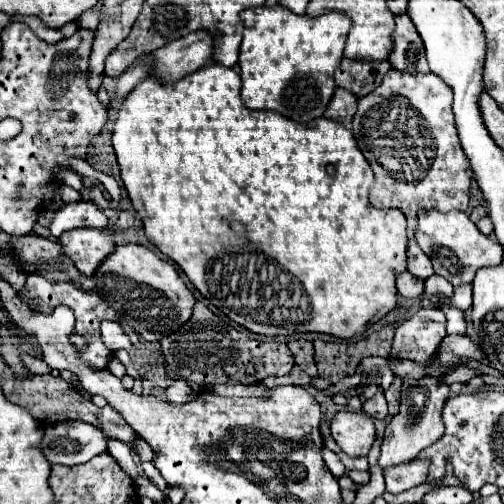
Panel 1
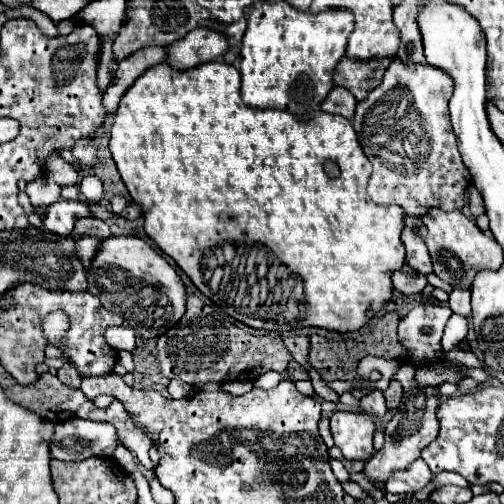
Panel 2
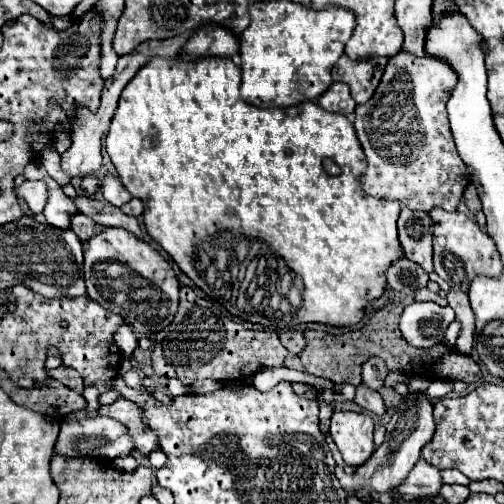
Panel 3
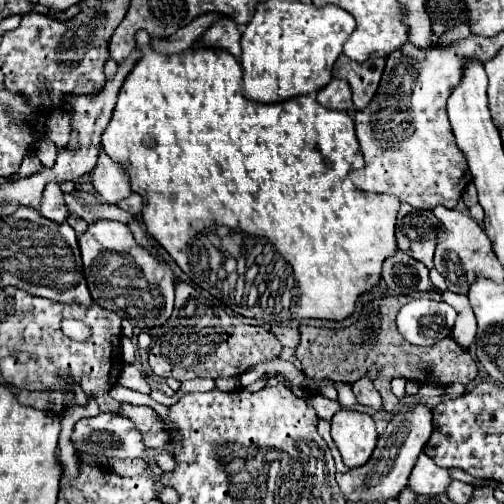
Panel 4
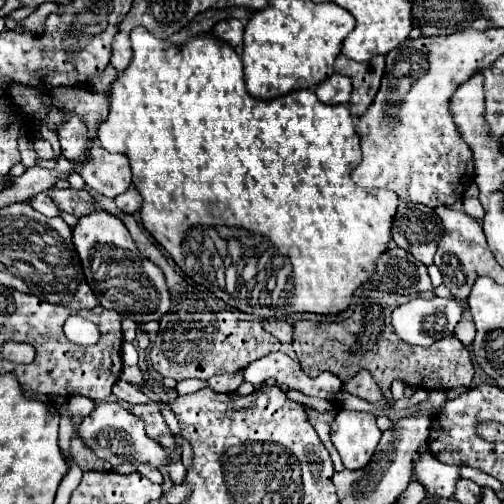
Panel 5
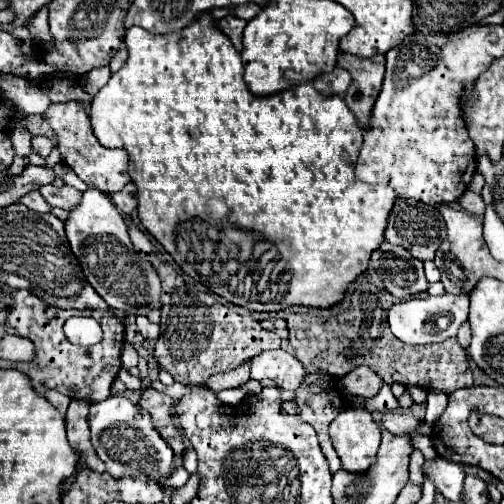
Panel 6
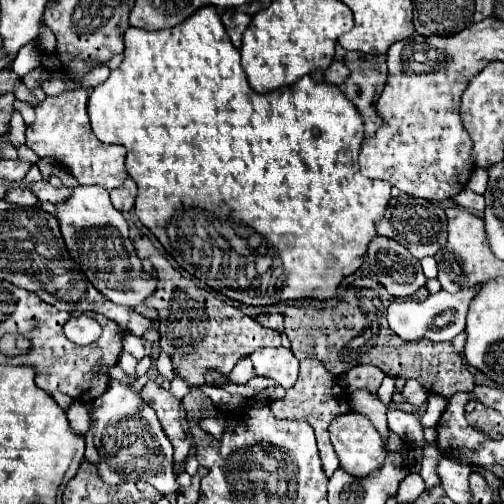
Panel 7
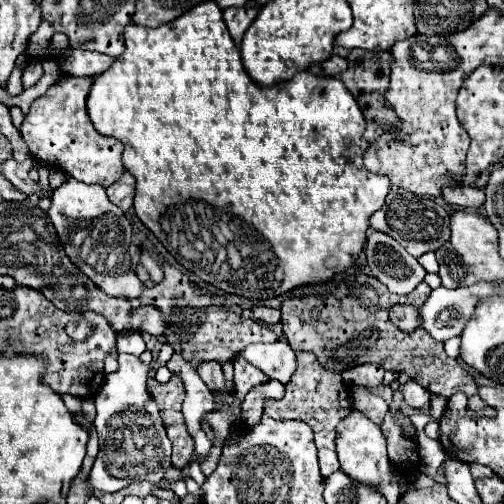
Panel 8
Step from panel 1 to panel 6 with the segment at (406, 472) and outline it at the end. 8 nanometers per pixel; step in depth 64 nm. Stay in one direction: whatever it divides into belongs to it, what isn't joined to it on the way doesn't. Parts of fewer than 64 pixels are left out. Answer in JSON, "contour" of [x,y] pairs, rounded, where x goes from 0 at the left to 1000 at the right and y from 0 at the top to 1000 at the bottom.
{"contour":[[[869,905],[861,913],[841,917],[841,940],[849,940],[861,952],[865,972],[877,976],[889,992],[897,996],[921,992],[917,972],[921,972],[925,940],[917,921],[905,921],[897,913],[881,913],[877,905]]]}

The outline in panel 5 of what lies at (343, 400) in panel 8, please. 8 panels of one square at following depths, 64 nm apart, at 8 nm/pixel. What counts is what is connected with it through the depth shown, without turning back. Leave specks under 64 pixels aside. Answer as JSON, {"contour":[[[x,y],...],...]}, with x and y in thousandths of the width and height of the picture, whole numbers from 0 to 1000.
{"contour":[[[607,806],[607,821],[611,821],[615,841],[623,845],[623,853],[631,857],[639,881],[643,881],[647,893],[655,897],[655,909],[659,909],[663,933],[675,937],[675,933],[683,933],[683,925],[679,925],[679,913],[675,913],[675,905],[671,905],[663,881],[655,877],[655,841],[659,841],[659,833],[667,829],[667,817],[671,817],[671,806],[663,806],[659,813],[643,813],[643,817],[631,817],[631,813],[619,813],[619,810]]]}

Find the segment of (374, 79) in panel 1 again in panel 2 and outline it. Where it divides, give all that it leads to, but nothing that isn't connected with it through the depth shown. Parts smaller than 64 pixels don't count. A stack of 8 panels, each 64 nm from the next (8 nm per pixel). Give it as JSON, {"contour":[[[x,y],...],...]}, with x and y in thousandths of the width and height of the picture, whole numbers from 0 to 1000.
{"contour":[[[683,111],[663,139],[663,167],[690,175],[706,198],[722,198],[758,163],[774,123],[774,115],[698,119]]]}

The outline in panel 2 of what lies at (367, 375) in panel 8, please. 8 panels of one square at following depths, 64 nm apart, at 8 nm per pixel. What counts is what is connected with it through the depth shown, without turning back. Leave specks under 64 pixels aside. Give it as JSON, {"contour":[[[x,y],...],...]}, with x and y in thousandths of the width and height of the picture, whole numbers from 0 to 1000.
{"contour":[[[742,774],[742,778],[730,778],[714,790],[714,810],[738,825],[750,825],[758,829],[766,821],[766,798],[762,798],[762,786],[754,774]]]}

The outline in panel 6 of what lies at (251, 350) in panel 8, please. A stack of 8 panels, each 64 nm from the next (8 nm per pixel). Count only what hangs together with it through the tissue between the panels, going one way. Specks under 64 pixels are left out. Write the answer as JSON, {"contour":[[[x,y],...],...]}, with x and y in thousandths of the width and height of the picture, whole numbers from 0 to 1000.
{"contour":[[[524,694],[500,714],[496,750],[540,754],[560,774],[587,774],[603,750],[603,730],[595,714],[567,694]]]}

